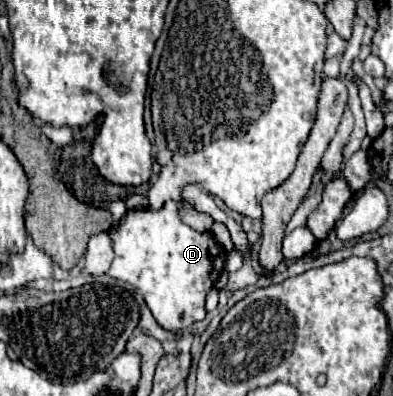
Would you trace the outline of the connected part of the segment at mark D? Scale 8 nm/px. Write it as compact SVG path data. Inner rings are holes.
M166 201L162 209L128 209L128 213L120 219L116 227L112 227L110 239L112 239L112 249L114 249L114 261L108 269L110 277L116 277L120 281L130 283L146 301L148 309L152 311L154 319L158 325L170 333L180 333L184 329L190 329L192 323L204 321L206 309L204 301L208 291L214 287L216 277L214 277L214 259L226 261L226 251L222 245L216 243L214 235L210 231L196 231L190 225L182 223L180 217L182 205L178 201Z

